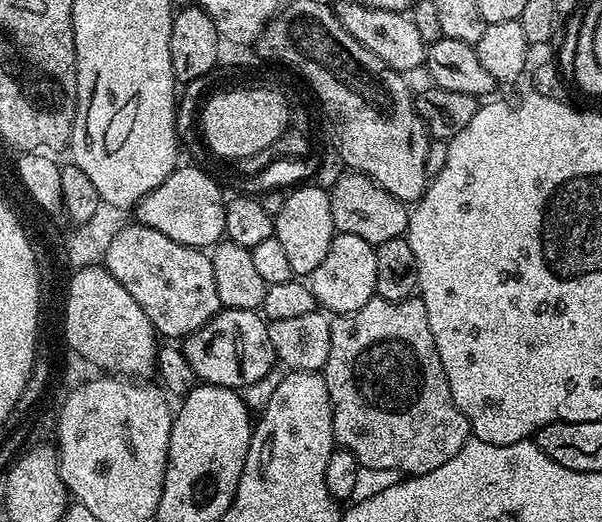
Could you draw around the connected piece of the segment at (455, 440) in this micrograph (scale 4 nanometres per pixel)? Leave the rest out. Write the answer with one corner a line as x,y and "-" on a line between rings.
375,298
355,312
343,312
335,315
330,321
332,330
332,346
328,350
328,362
324,369
330,405
332,406
332,426
334,427
334,443
339,448
346,448
357,458
363,469
375,468
378,472
402,472
406,476
423,476
448,462
461,450
472,433
468,418
456,406
452,398
452,390
448,386
448,378
444,374
444,362
440,362
440,350
436,350
436,338
432,338
432,326
428,326
428,310
424,310
421,298
411,298
392,302

